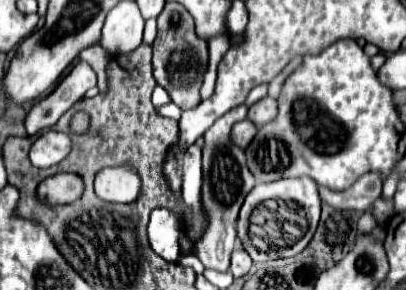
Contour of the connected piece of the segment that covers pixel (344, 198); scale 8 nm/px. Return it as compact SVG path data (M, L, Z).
M369 173L363 175L351 189L347 191L331 191L327 187L319 187L319 195L325 203L329 203L331 207L343 211L343 209L351 209L351 211L367 211L375 199L381 197L381 179L377 173Z

